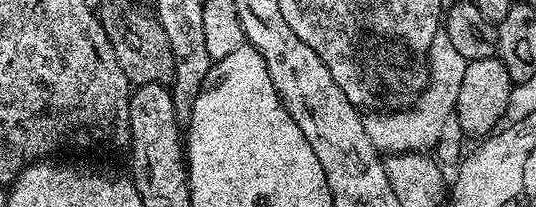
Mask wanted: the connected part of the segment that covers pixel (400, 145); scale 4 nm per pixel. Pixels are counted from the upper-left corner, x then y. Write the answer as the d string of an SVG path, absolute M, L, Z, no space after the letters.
M438 29L434 44L428 51L430 76L424 89L417 95L414 110L398 110L395 114L366 114L363 117L364 132L380 152L426 152L437 147L444 120L454 114L454 105L460 92L460 80L464 80L467 61L448 40L445 29Z

